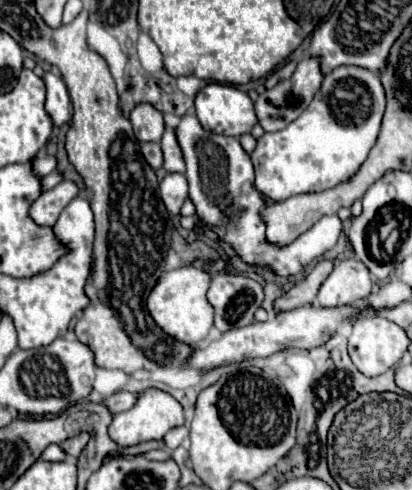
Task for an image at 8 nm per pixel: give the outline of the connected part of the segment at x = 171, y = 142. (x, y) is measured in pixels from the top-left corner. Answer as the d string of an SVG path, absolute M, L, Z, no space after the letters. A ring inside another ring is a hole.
M172 128L164 130L160 146L162 146L162 152L164 152L164 170L166 172L180 172L180 174L184 174L186 166L184 166L182 150L178 146L178 140L176 140L176 134L174 134Z

